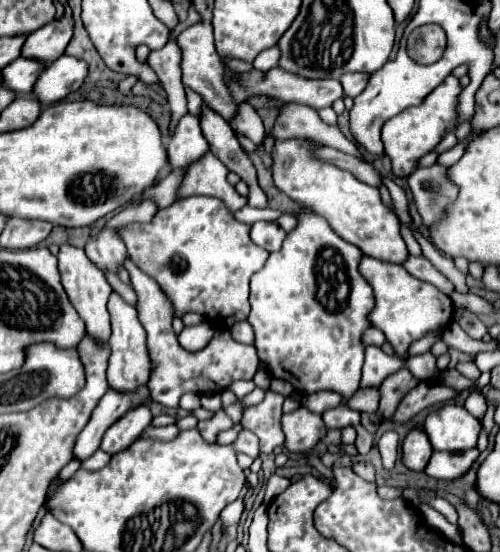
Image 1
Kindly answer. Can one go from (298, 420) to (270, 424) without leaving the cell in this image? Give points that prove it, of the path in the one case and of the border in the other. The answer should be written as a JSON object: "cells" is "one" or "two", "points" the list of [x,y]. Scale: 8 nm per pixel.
{"cells":"two","points":[[283,413],[281,419],[282,430],[285,434],[285,442],[283,446]]}

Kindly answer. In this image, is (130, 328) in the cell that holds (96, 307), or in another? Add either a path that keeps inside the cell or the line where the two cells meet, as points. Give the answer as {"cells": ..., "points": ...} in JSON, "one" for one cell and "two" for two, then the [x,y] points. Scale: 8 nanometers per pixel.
{"cells":"two","points":[[107,345],[109,337],[111,336],[111,322],[110,315],[107,309],[107,303],[110,294],[113,291]]}

